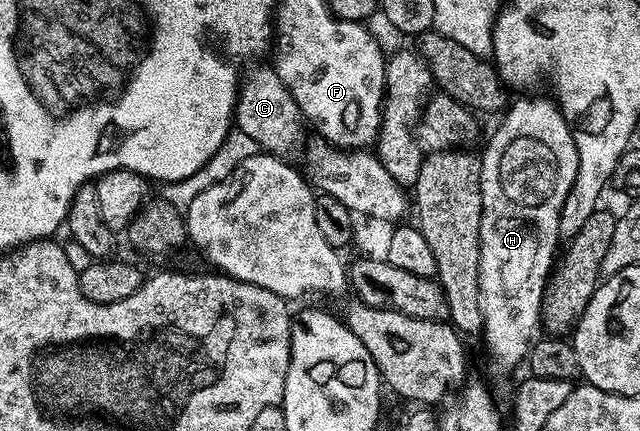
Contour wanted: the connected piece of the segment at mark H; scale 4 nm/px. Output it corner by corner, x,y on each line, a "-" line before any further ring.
522,95
519,101
511,100
508,108
501,114
502,122
498,130
490,137
486,150
480,153
482,166
480,167
480,199
482,200
482,218
480,219
480,311
482,312
481,340
486,340
486,349
494,360
498,369
514,369
518,364
527,360
532,342
539,336
542,324
542,298
546,296
546,287
555,268
554,252
558,249
560,238
558,228
560,227
560,211
564,207
564,199
572,191
572,183
576,179
578,170
578,152
574,142
574,132
566,121
561,109
553,100
546,97
530,97
534,95

